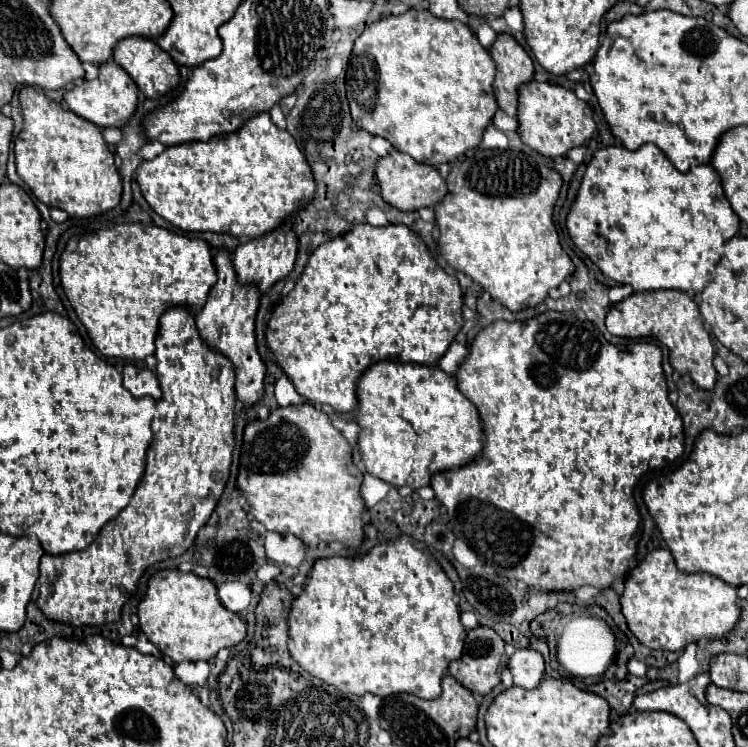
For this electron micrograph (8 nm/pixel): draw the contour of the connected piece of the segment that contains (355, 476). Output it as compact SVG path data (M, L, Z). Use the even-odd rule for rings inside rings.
M304 402L300 406L286 406L286 408L276 408L270 412L270 416L266 420L252 420L246 424L244 428L244 442L242 442L242 452L240 452L240 468L238 468L238 478L236 478L236 490L240 490L246 498L246 502L250 504L250 512L254 516L256 522L260 522L266 530L278 532L278 534L294 534L296 538L300 538L306 546L318 546L320 542L330 544L330 542L342 542L350 548L356 548L362 544L364 538L364 520L362 514L366 512L366 506L360 498L360 486L362 486L362 472L352 464L352 446L346 442L346 438L332 426L330 418L320 412L318 408L314 408L312 404Z

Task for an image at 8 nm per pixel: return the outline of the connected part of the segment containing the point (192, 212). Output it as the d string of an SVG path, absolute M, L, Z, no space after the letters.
M260 112L246 120L236 132L214 136L208 142L196 140L168 146L154 160L146 160L136 168L136 182L150 208L170 224L186 232L228 232L236 238L256 238L274 230L280 222L290 218L296 208L308 202L316 188L312 170L296 146L296 140L272 124L268 112Z

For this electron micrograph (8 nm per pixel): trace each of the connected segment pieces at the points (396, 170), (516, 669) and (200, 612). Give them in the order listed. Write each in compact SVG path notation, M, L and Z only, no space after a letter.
M398 150L386 154L384 158L378 160L378 164L376 164L376 182L380 186L380 196L388 204L392 204L394 208L404 210L404 212L412 212L412 210L424 208L424 206L434 206L446 194L446 182L434 166L420 164L414 158L410 158L408 154L398 152Z
M520 648L508 658L508 670L520 688L536 688L544 676L544 658L532 648Z
M162 570L150 576L146 594L138 604L138 620L140 620L140 630L148 636L148 640L164 656L170 656L174 662L210 660L216 656L220 648L236 646L246 636L246 622L238 614L232 614L230 610L224 610L218 604L216 586L208 578L200 578L192 572L180 572L180 570Z

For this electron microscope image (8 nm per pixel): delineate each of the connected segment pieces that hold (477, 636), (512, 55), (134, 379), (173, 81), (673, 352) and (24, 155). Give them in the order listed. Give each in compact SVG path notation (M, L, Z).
M476 626L466 632L464 654L452 660L450 674L470 692L488 694L500 684L498 666L504 656L504 640L488 626Z
M498 34L496 42L490 46L488 52L496 62L496 102L506 114L516 116L518 86L526 84L534 76L532 58L510 34Z
M126 364L122 374L124 374L124 386L126 386L126 390L132 392L132 396L136 396L136 398L150 396L154 400L160 398L160 384L152 370L138 368L134 364Z
M130 36L130 38L120 40L114 48L114 62L120 64L130 74L130 78L136 82L136 86L148 98L158 98L158 96L166 94L168 90L172 90L178 84L176 62L154 40L148 40L148 38L142 38L142 36Z
M654 290L648 294L632 294L626 300L612 304L610 312L606 314L606 328L610 334L614 336L622 336L622 338L656 338L658 342L662 342L668 350L670 350L670 364L674 370L678 370L680 374L686 374L692 378L692 382L698 388L704 390L712 390L716 384L716 370L714 370L714 346L710 340L710 334L706 330L706 324L702 320L702 314L698 312L696 302L680 290Z
M24 86L18 92L18 100L24 128L14 142L16 170L32 194L46 206L68 212L72 218L96 216L118 206L122 182L120 174L116 174L114 154L108 150L100 128L50 100L40 88Z

